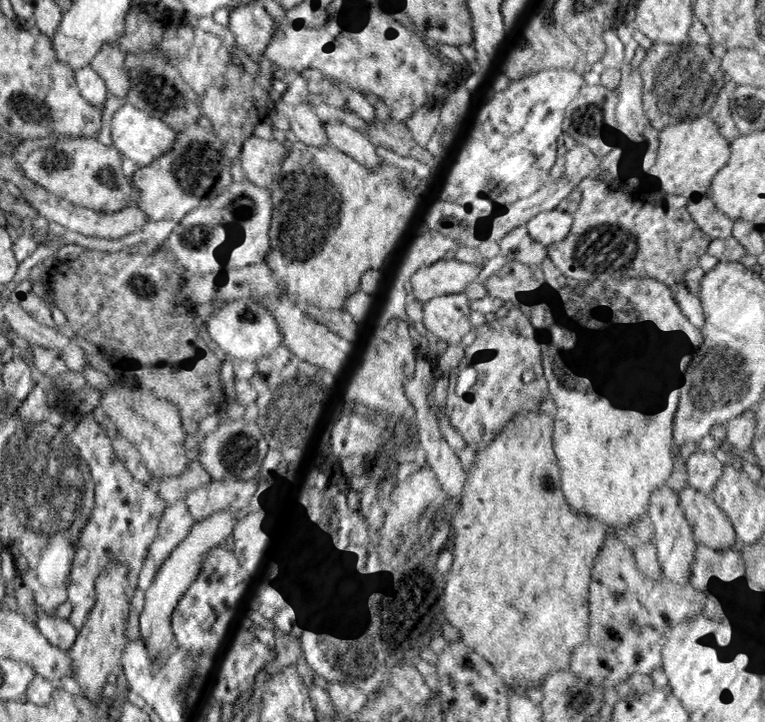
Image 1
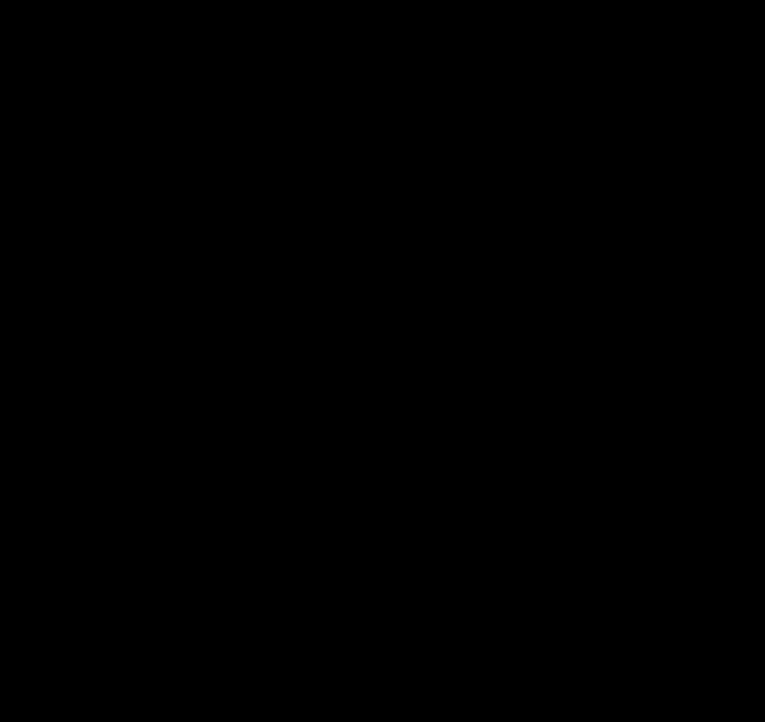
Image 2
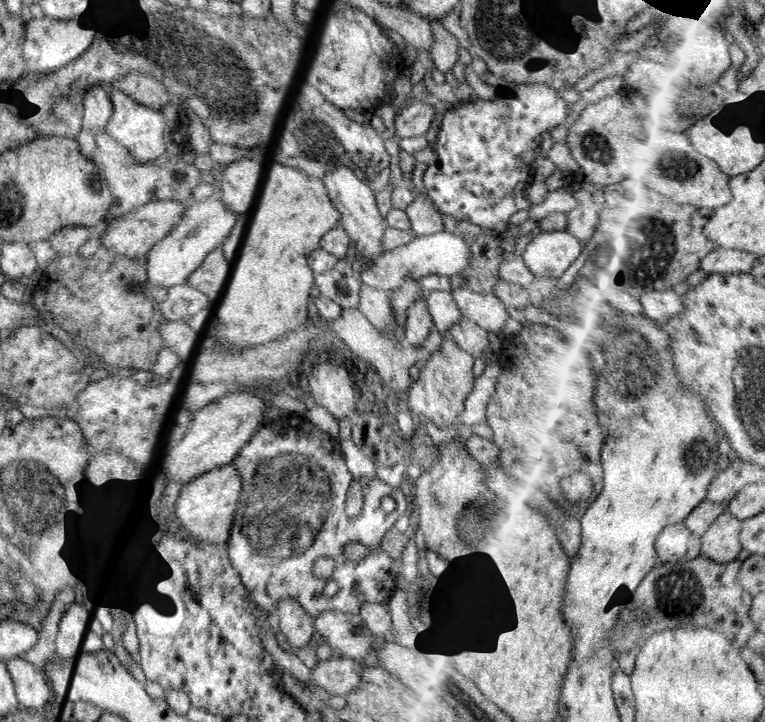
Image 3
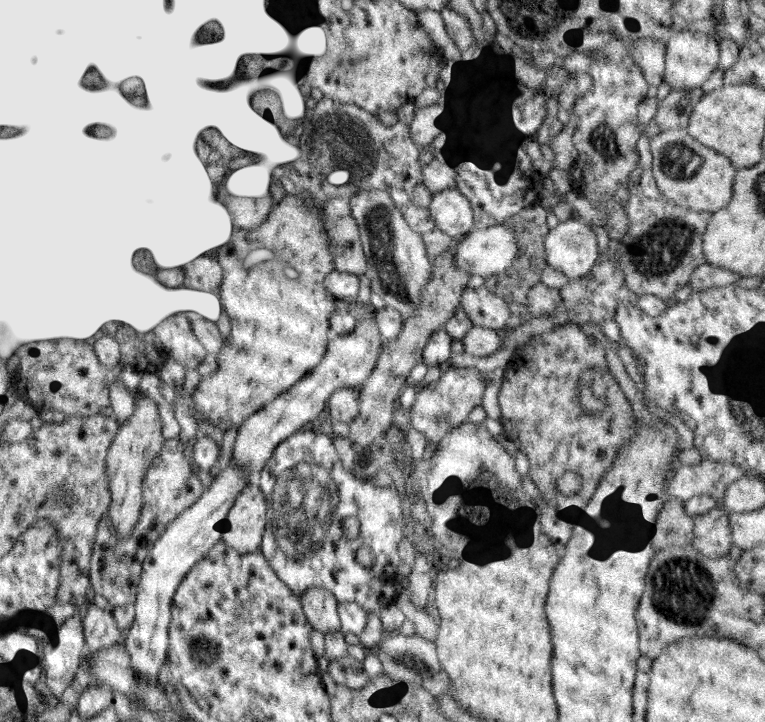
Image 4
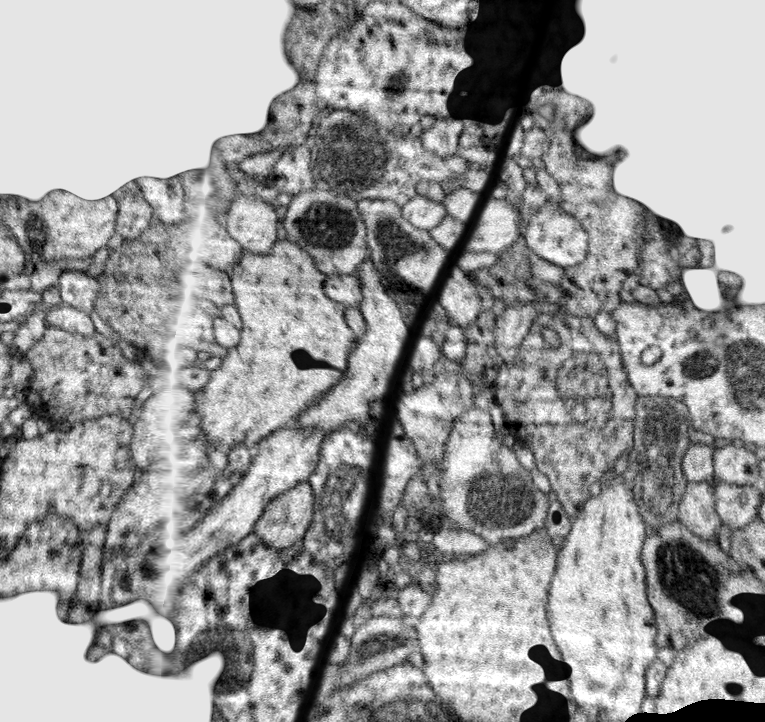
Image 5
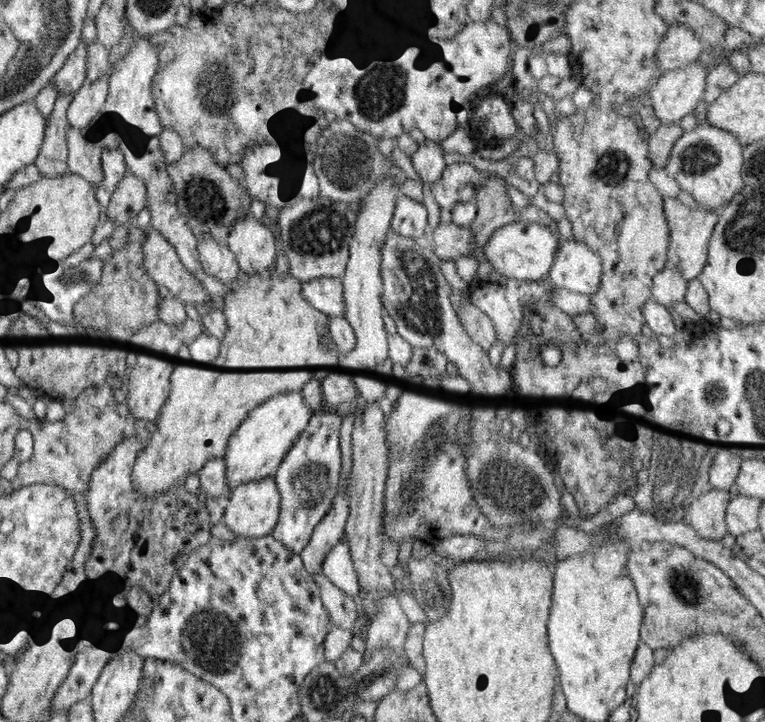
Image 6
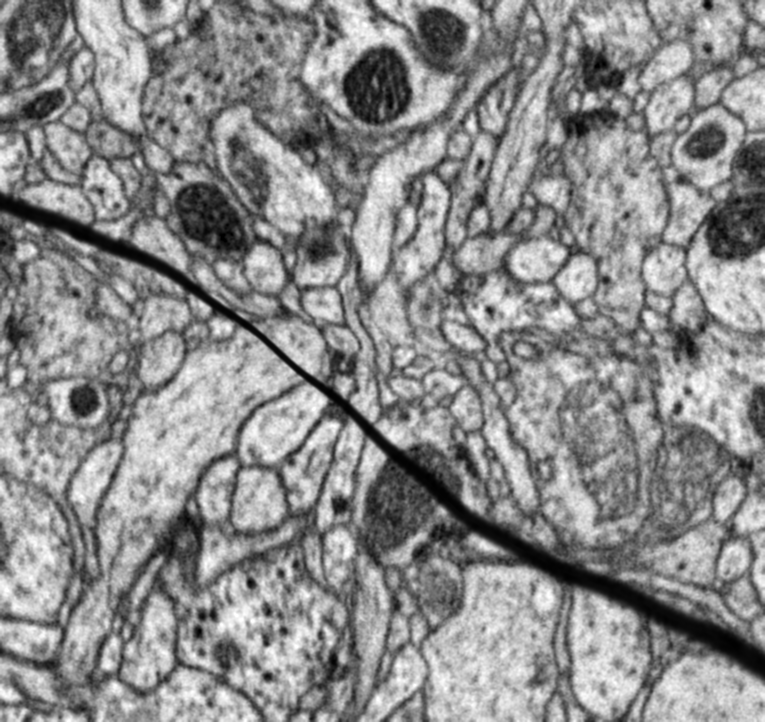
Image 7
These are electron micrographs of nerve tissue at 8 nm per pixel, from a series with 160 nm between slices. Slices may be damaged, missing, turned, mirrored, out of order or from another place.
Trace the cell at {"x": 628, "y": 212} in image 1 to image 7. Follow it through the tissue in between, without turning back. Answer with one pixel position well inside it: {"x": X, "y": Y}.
{"x": 688, "y": 208}

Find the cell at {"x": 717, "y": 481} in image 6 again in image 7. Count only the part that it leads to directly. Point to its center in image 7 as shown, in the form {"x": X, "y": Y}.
{"x": 728, "y": 495}

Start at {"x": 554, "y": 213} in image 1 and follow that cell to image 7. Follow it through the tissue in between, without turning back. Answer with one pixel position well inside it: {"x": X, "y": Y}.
{"x": 576, "y": 279}

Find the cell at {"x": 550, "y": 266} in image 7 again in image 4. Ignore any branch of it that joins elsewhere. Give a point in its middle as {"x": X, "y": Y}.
{"x": 484, "y": 252}

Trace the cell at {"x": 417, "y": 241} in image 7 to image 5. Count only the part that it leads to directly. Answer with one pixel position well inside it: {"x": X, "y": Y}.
{"x": 441, "y": 140}

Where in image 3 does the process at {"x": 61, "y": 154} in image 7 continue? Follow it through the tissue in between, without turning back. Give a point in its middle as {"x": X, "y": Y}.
{"x": 135, "y": 185}

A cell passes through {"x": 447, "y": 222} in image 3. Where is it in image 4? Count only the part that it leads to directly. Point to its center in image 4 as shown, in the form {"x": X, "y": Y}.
{"x": 512, "y": 286}

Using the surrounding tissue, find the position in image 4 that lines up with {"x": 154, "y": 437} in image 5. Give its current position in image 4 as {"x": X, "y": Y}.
{"x": 133, "y": 432}

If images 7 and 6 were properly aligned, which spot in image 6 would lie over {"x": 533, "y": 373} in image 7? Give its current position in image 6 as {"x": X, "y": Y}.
{"x": 539, "y": 378}

